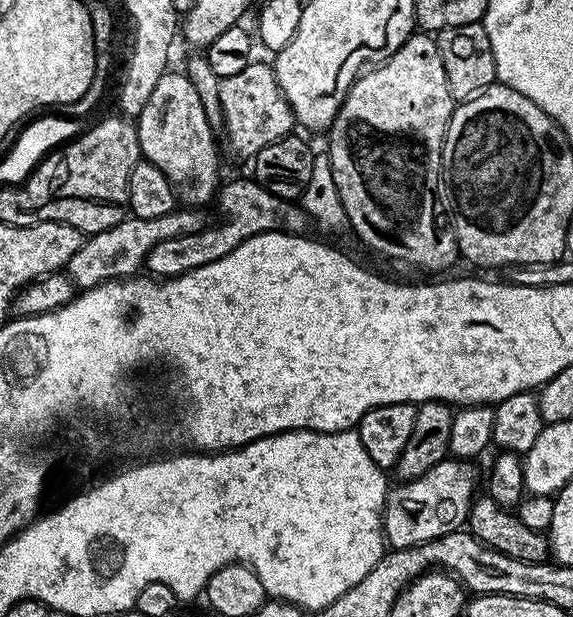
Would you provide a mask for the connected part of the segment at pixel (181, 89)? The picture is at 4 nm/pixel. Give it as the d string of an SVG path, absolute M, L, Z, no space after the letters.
M169 70L157 82L153 94L149 94L149 102L145 102L145 110L137 117L139 130L139 151L142 159L149 161L175 188L176 197L187 206L203 206L207 199L216 195L220 187L219 152L215 149L216 133L211 131L209 122L205 122L205 109L201 107L201 98L197 98L197 90L193 90L193 82L182 71Z

